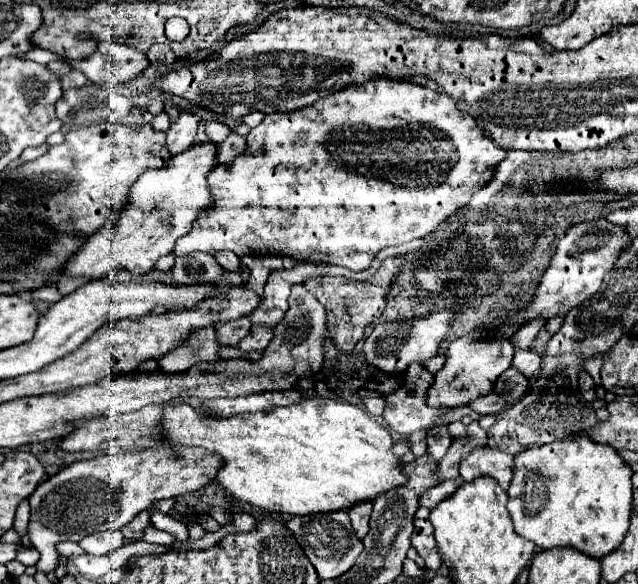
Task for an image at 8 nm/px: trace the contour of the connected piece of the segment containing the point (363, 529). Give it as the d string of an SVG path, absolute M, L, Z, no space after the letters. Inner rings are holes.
M364 501L360 505L352 505L352 509L348 509L352 527L356 529L356 535L362 539L368 533L368 519L372 513L372 501Z

